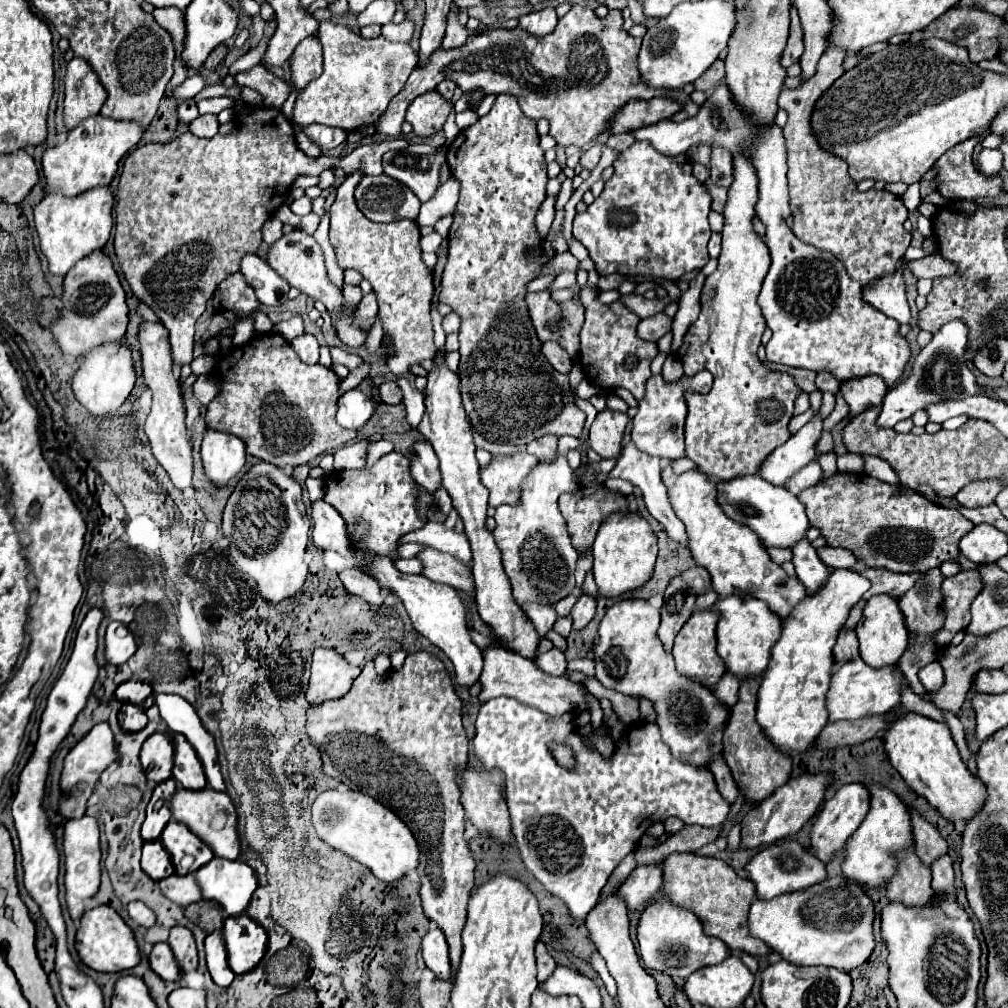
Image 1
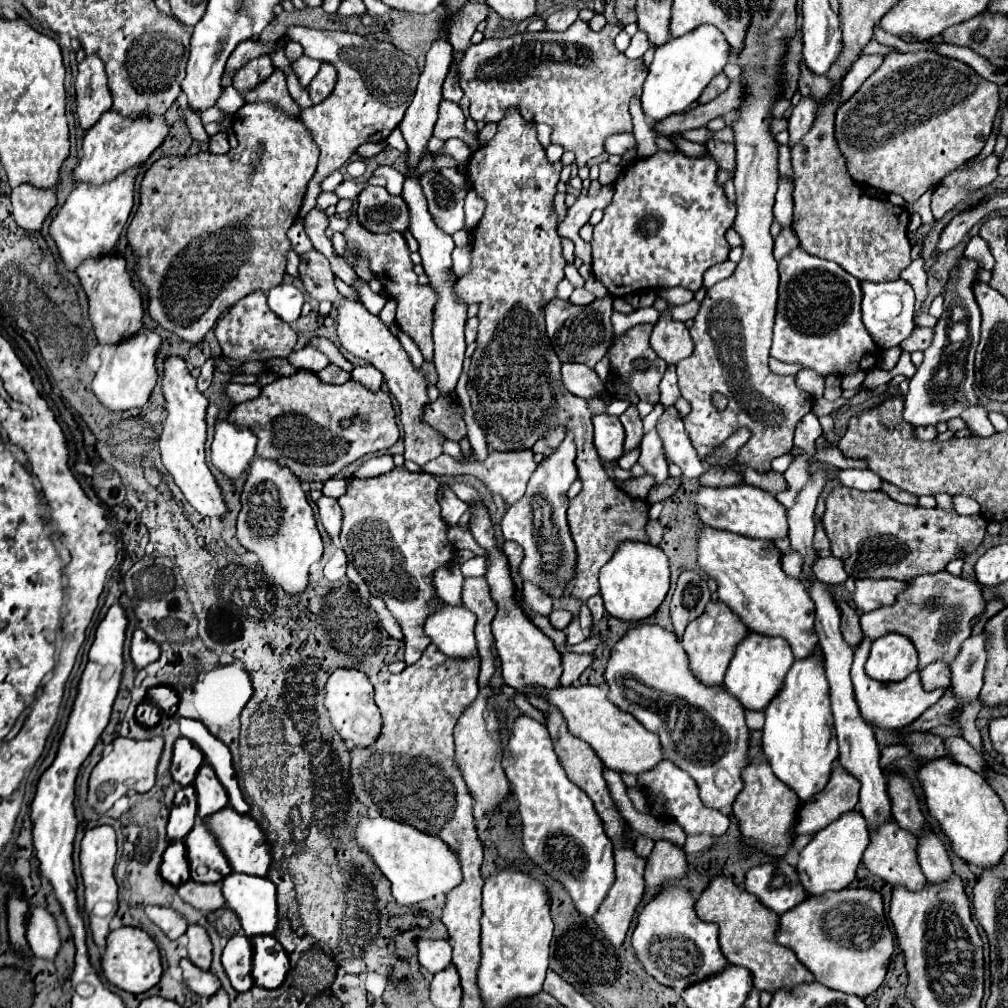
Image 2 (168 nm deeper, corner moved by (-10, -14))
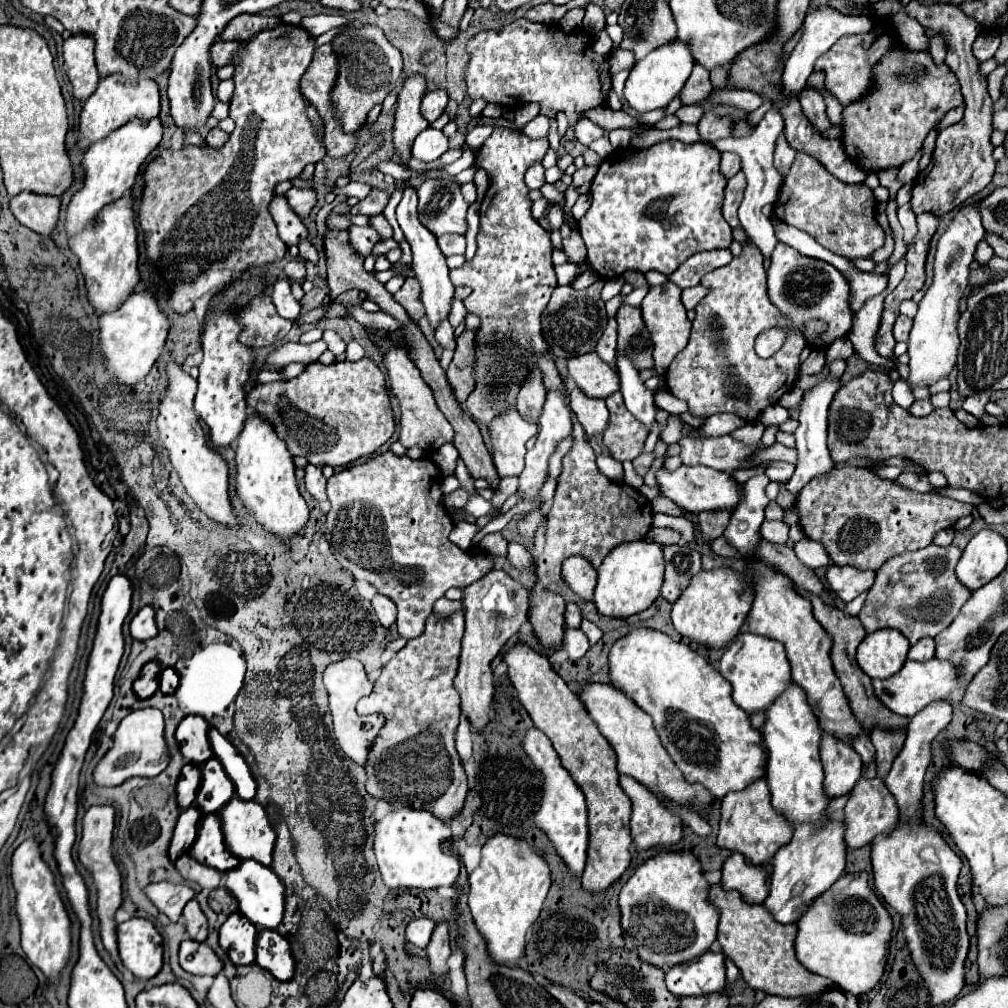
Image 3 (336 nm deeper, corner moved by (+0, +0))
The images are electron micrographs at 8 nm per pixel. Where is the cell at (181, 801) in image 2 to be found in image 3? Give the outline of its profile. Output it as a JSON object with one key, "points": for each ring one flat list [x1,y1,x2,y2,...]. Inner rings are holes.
{"points":[[185,764,179,776,179,782,175,786,177,790,177,806,179,808,189,808,193,804,193,794,197,792,197,782,201,778,199,766,197,764]]}

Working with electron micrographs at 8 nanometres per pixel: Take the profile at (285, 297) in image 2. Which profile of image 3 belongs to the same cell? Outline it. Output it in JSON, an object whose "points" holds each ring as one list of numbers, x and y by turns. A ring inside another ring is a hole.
{"points":[[277,278,271,284,271,298,273,298,273,304,275,304,277,312,283,318,293,320,293,318,299,316,299,302,293,298,291,288,289,288,289,282,285,278]]}

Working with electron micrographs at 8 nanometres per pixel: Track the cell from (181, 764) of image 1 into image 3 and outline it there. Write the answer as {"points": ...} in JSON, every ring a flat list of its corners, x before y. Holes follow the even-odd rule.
{"points":[[211,758,201,764,201,786,197,790,195,806,205,812,217,812,225,802,233,798,233,782,227,778,221,762]]}

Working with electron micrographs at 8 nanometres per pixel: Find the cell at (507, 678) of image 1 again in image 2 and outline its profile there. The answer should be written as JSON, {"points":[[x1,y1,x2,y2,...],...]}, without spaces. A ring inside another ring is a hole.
{"points":[[559,686,559,688,547,692,547,700,563,712,563,716,569,724,569,732,575,734,577,738,585,740,597,752,597,756,603,760,603,764,609,770,639,776,643,772,649,772,663,760,659,736,647,732,647,728,639,720,635,720,631,714,619,710,607,698,607,688,599,688,599,686,561,688]]}

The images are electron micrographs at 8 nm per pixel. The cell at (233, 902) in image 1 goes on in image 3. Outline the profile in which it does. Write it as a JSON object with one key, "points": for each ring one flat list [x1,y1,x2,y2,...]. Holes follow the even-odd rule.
{"points":[[241,860,241,864,237,868,227,870,225,876,227,876,225,888,239,902,239,912,255,926,275,930,283,918,283,896,285,896,283,882,277,878,277,874,273,874,273,870,255,860]]}

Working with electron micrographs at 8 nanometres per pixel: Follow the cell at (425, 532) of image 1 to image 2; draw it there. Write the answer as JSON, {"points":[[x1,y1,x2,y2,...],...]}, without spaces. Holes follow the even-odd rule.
{"points":[[475,556,467,562,461,564,461,572,465,578,473,578,473,576,485,576,487,572,487,560,483,556]]}

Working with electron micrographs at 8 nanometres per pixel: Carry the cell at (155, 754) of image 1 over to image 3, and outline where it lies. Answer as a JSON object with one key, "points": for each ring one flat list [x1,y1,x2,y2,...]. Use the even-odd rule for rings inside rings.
{"points":[[185,716,177,726,175,740,187,762,201,764,213,756,207,730,209,730,209,724,201,716]]}

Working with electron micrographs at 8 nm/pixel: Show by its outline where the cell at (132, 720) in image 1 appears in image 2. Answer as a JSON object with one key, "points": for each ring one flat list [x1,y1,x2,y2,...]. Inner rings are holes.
{"points":[[143,700,143,702,137,706,135,718,137,718,137,722,139,722,141,726,151,728,151,726,155,726,155,724,159,722,159,718,161,718,161,710,157,708,155,702,151,702,151,700]]}

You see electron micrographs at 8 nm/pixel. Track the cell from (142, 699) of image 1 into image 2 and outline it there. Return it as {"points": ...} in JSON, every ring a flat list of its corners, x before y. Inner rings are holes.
{"points":[[155,686,149,690,149,698,167,714,167,716,175,716,177,712,177,704,179,704,179,696,173,688,169,686]]}

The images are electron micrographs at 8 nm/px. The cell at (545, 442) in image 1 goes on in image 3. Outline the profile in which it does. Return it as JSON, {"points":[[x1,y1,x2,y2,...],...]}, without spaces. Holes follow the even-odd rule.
{"points":[[533,370,533,374,529,376,529,382,525,382,525,386,519,392,517,398,517,412,531,424,537,424,541,418,541,408,545,404,545,388,541,382,541,374,537,374,537,370]]}

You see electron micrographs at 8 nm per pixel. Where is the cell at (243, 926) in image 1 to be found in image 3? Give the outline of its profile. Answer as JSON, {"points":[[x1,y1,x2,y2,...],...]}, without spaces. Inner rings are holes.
{"points":[[263,930,257,938,255,962,269,970,277,980,289,980,293,976,293,958,289,942,275,930]]}

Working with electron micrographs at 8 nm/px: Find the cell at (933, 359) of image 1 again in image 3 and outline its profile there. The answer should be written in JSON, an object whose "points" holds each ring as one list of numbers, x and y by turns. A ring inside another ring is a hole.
{"points":[[967,204,959,210,955,220,949,224,947,232,939,238,935,252,935,274,933,282,927,288,923,300,919,302,919,312,909,336,909,384,929,388,941,378,947,378,957,364,959,350,959,300,969,288,969,264,977,244,983,240,985,230,981,226,981,216,973,204]]}

